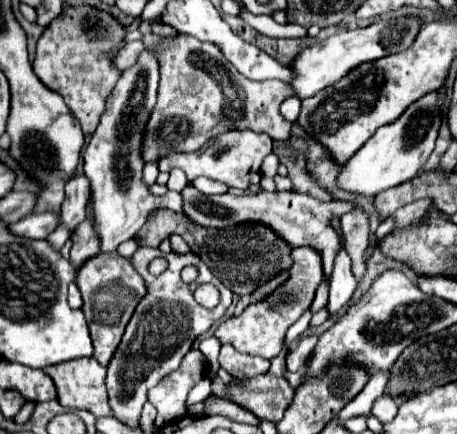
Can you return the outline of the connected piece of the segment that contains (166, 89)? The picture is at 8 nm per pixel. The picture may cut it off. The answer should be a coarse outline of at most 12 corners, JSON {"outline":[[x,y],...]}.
{"outline":[[165,38],[141,158],[229,130],[287,140],[287,82],[251,82],[213,44]]}

